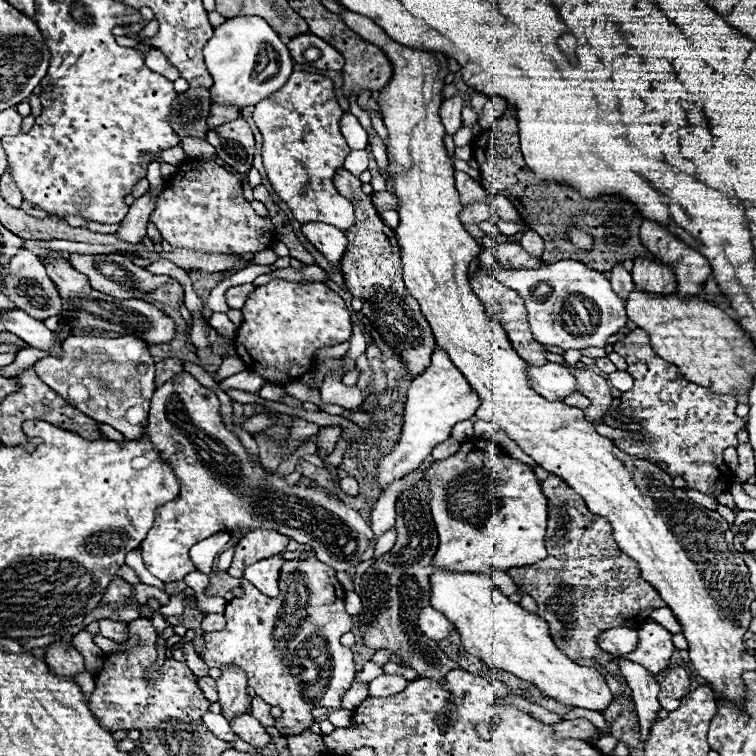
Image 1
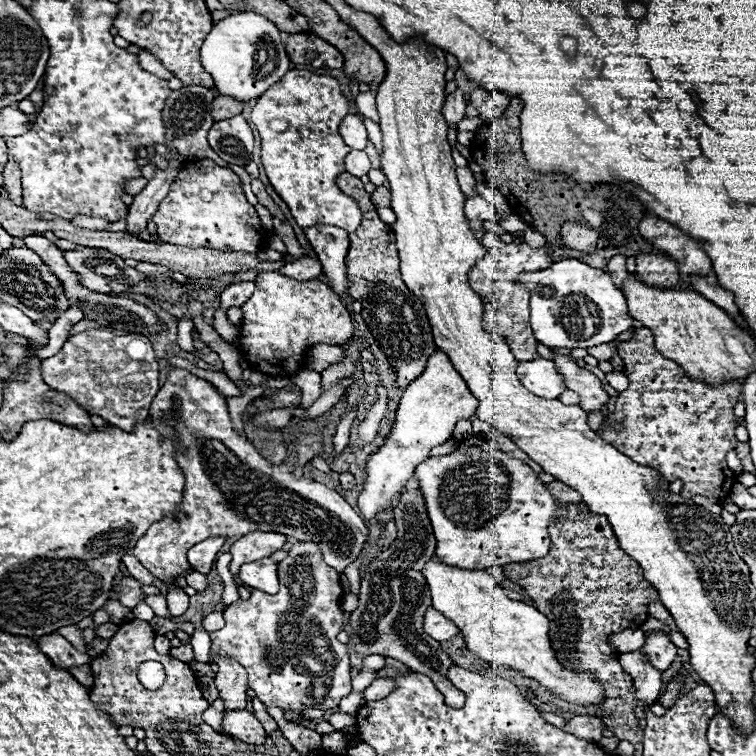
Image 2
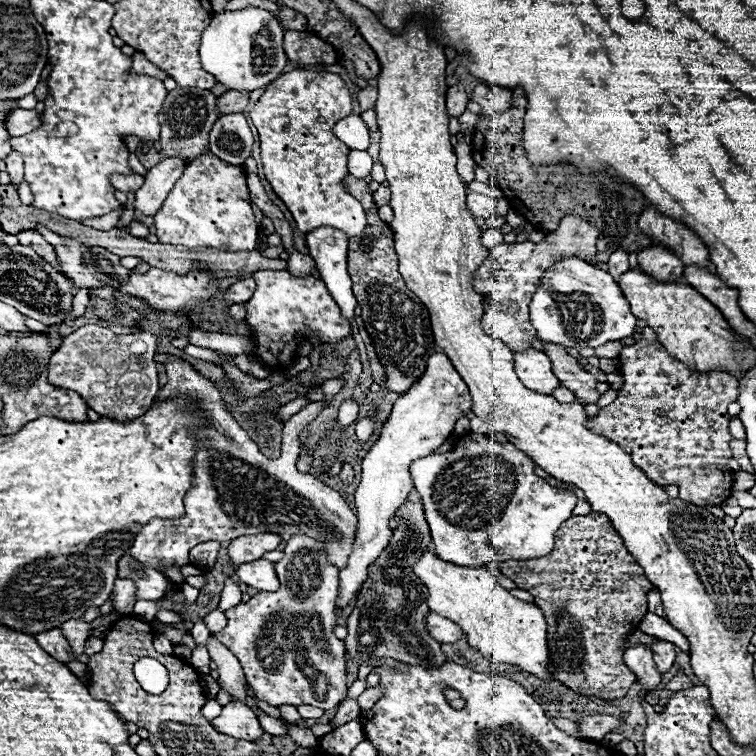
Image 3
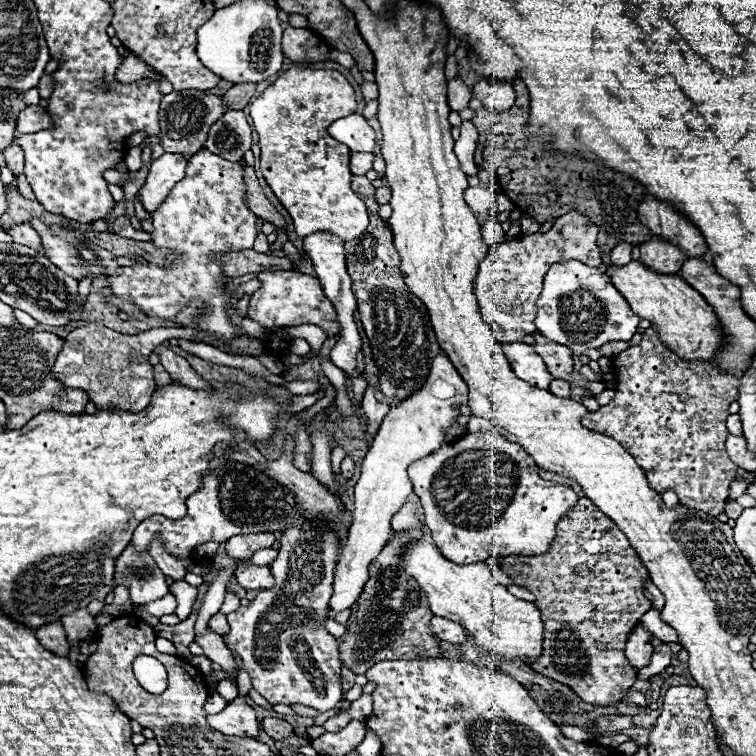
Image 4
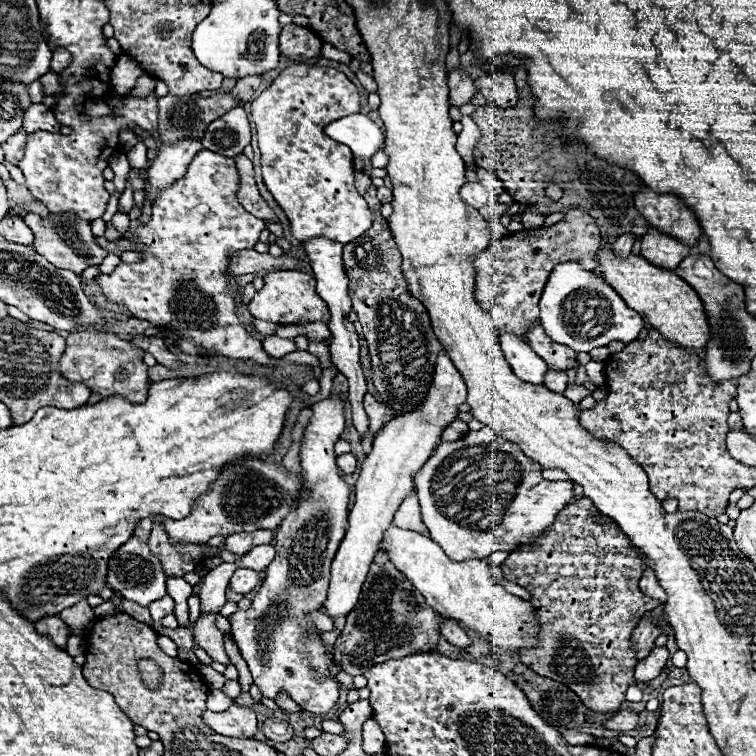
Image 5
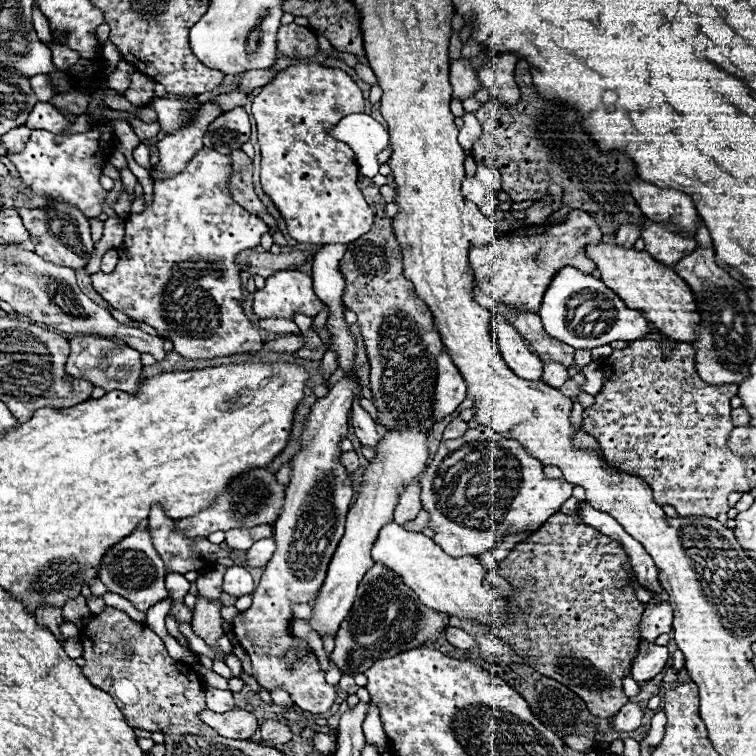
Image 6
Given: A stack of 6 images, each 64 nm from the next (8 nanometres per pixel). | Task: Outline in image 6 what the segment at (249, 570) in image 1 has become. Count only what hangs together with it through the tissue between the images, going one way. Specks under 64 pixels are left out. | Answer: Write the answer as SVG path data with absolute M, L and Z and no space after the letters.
M242 566L226 568L224 580L222 580L222 592L230 594L234 598L252 594L254 592L254 582L252 582L250 572L246 568L242 568Z

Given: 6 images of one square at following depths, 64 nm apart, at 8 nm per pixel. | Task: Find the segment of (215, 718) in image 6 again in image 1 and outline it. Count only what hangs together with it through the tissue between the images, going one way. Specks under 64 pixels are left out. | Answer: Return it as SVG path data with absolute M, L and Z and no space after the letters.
M248 712L234 716L230 720L230 728L234 730L234 734L240 740L252 744L254 748L264 748L270 742L270 736L264 730L264 726L260 726L260 722L252 714L248 714Z

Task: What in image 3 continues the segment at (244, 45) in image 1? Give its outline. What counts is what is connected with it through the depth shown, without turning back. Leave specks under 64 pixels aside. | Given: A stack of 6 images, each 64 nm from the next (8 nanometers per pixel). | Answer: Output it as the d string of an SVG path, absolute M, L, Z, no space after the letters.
M248 6L242 10L228 10L214 14L208 28L202 32L200 42L200 60L202 68L216 76L228 88L256 90L276 80L282 74L288 58L282 50L284 28L276 20L274 12L262 10L258 6Z

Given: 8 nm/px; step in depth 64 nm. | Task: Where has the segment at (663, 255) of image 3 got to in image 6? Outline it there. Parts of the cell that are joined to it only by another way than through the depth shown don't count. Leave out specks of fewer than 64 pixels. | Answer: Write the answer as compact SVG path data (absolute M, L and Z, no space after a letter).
M652 222L642 232L646 250L660 260L662 264L672 266L676 260L684 258L688 252L696 250L696 240L692 236L676 232L674 224L656 224Z

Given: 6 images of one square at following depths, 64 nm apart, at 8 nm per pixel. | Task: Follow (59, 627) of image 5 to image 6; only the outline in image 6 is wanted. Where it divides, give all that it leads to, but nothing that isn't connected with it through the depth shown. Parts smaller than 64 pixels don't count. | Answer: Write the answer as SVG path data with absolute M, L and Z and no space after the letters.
M40 606L40 608L36 608L36 620L38 620L38 624L50 628L52 634L56 634L60 642L64 642L64 636L58 630L58 626L64 620L62 614L60 614L60 608L56 608L56 606Z

